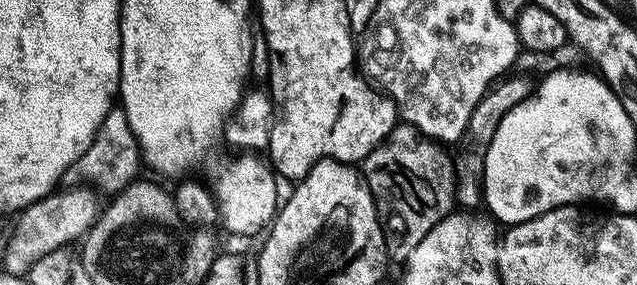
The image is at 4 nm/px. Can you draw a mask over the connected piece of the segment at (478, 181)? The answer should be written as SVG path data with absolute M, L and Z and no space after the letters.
M509 73L493 83L482 97L482 101L478 101L478 105L474 105L474 113L470 113L470 121L466 121L464 136L454 151L456 203L464 206L461 208L476 209L476 206L478 208L481 206L484 197L486 149L490 149L490 141L494 141L494 133L498 133L498 125L502 125L502 117L506 117L506 113L510 113L510 109L514 109L514 105L522 105L522 101L526 101L526 97L530 97L533 93L533 76L516 74Z

